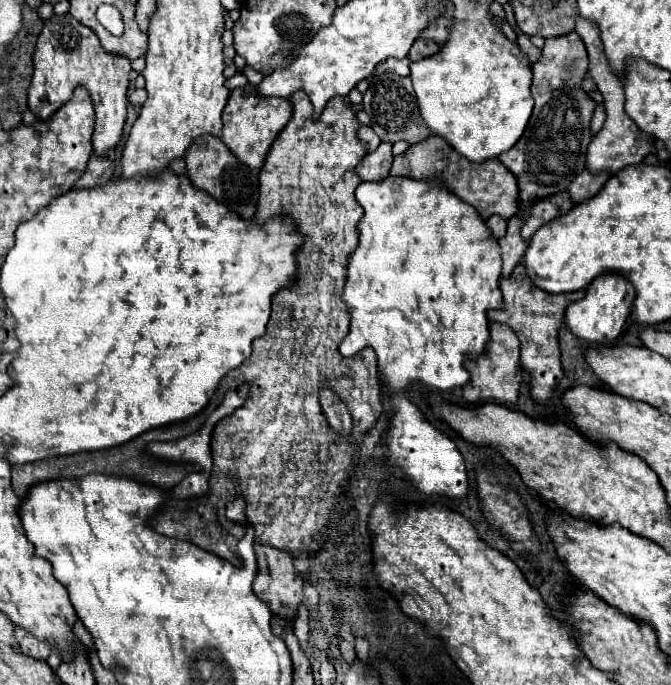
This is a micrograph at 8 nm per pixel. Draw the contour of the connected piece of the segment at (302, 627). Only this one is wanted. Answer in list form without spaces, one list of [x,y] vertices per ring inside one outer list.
[[[299,607],[297,619],[295,619],[295,635],[297,635],[299,645],[301,645],[303,651],[307,651],[307,639],[309,639],[309,623],[307,623],[307,617],[309,617],[309,611]]]

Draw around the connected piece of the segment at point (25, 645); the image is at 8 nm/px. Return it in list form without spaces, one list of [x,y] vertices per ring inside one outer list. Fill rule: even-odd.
[[[15,627],[15,637],[17,637],[19,647],[21,647],[21,651],[23,651],[25,655],[29,655],[29,657],[33,657],[33,659],[41,659],[41,661],[45,661],[45,659],[49,657],[49,653],[51,653],[49,645],[43,643],[43,641],[33,639],[33,635],[29,635],[25,629]]]

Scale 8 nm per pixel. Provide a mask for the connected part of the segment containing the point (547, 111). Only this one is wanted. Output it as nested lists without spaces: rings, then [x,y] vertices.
[[[575,31],[561,35],[559,39],[547,39],[541,59],[533,63],[533,115],[515,147],[499,155],[499,159],[509,167],[509,171],[515,173],[521,189],[521,201],[525,205],[519,217],[509,219],[507,235],[499,239],[499,247],[503,253],[503,277],[511,275],[513,267],[519,263],[527,249],[527,241],[521,237],[521,227],[517,225],[521,225],[521,217],[529,215],[531,203],[565,191],[571,179],[575,179],[575,175],[585,169],[587,147],[593,139],[591,117],[595,109],[593,99],[581,89],[581,81],[585,79],[587,71],[587,51]]]

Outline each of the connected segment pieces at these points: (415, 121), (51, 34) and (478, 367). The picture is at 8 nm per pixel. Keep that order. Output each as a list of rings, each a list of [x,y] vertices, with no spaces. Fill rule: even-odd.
[[[385,71],[385,73],[373,75],[369,79],[369,89],[363,95],[363,111],[373,119],[373,131],[381,137],[381,141],[397,143],[403,139],[403,141],[409,141],[411,145],[415,145],[431,135],[431,129],[423,123],[423,119],[419,115],[411,79],[399,77],[393,71]]]
[[[53,15],[41,29],[33,53],[33,63],[35,73],[29,87],[29,109],[39,119],[49,119],[63,103],[73,97],[73,89],[77,85],[83,85],[87,87],[95,105],[95,155],[101,157],[119,143],[127,115],[127,87],[131,71],[129,59],[103,51],[99,37],[77,19],[71,19],[71,15]]]
[[[489,323],[489,343],[485,345],[485,351],[477,355],[475,361],[467,365],[471,379],[463,387],[463,397],[469,403],[475,401],[495,401],[495,403],[515,403],[519,397],[519,385],[523,377],[523,367],[519,363],[519,339],[511,331],[511,327],[505,327],[501,323]]]

